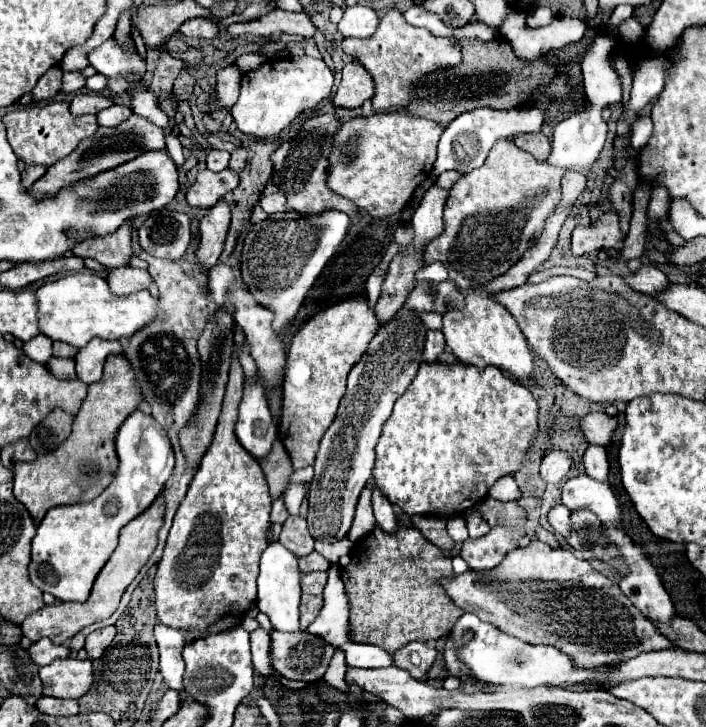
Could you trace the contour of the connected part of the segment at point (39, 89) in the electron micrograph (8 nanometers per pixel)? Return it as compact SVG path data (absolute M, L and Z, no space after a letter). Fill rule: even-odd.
M53 66L49 72L45 72L45 76L41 76L41 80L37 82L37 86L31 90L33 102L51 100L59 92L61 76L63 76L63 70L59 66Z

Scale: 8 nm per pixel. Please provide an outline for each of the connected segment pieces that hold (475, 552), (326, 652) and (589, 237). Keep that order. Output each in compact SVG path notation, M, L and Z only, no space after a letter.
M527 522L523 526L495 526L489 534L481 538L467 538L461 546L459 556L475 572L493 570L501 564L507 552L519 546L519 540L527 534Z
M271 632L273 668L287 680L321 680L333 652L331 644L311 632Z
M605 212L597 224L579 226L573 230L571 252L575 256L589 254L601 248L615 248L623 246L623 234L619 230L619 218L613 212Z

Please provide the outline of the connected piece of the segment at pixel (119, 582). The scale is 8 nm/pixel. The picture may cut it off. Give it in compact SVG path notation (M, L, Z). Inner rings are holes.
M159 496L149 510L145 510L141 516L137 516L135 520L131 520L121 530L119 546L115 548L115 552L111 554L111 558L107 560L107 564L99 572L99 576L97 576L97 580L93 584L93 590L91 590L91 596L89 596L87 602L83 602L83 604L79 604L79 602L57 602L57 604L43 606L41 610L29 614L21 622L23 636L27 636L31 642L37 642L39 638L47 636L55 644L67 644L81 628L109 618L117 610L121 594L125 592L125 588L133 582L133 578L139 574L141 566L153 554L153 550L157 546L157 530L163 524L163 512L165 512L165 506L163 506L163 498Z

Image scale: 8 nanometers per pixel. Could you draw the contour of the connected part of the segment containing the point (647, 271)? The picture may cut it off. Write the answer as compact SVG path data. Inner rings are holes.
M641 266L639 272L625 276L625 282L633 290L639 290L639 292L649 294L649 296L661 294L669 286L669 280L665 278L665 274L655 266Z

